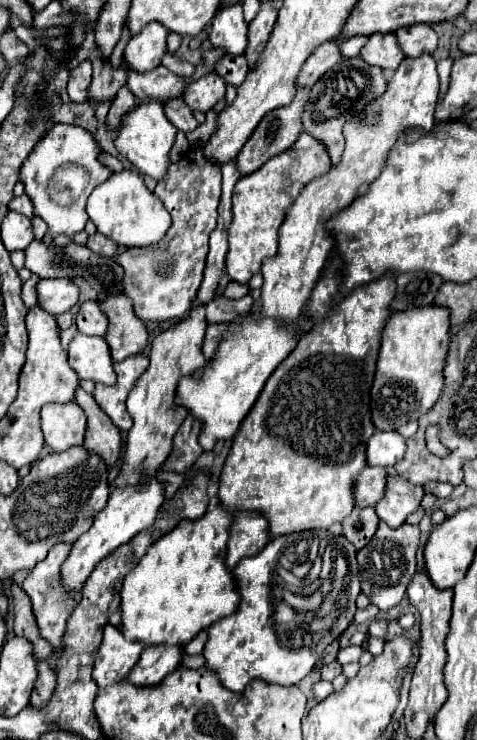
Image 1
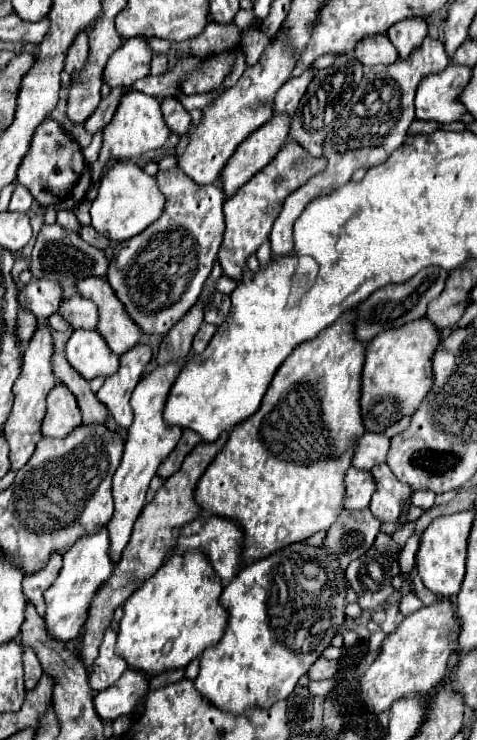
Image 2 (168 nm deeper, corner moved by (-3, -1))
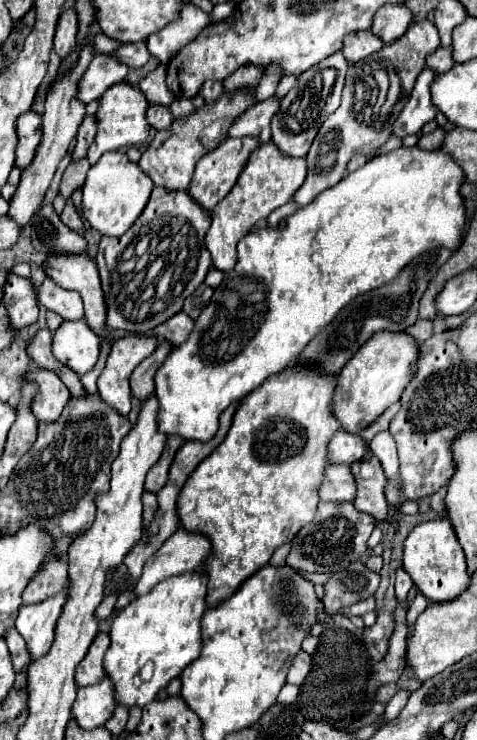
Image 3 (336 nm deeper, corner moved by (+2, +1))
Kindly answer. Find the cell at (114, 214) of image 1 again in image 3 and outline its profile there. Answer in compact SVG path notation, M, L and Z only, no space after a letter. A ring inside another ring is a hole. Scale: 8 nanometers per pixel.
M112 151L104 153L94 167L90 167L88 177L84 181L84 199L82 199L82 217L88 225L98 229L102 235L120 237L132 227L132 223L144 211L150 193L152 193L150 177L132 161L128 161L126 153Z

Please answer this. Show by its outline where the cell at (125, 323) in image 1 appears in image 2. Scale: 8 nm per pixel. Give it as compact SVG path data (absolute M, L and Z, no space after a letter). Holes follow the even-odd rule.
M83 277L77 281L77 293L91 299L99 309L97 331L115 355L129 351L141 337L141 331L129 321L123 305L117 301L111 285L103 277Z

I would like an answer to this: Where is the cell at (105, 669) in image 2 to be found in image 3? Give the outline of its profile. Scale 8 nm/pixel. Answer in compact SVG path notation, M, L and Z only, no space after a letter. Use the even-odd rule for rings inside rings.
M98 633L86 653L86 657L82 659L82 663L76 667L76 683L80 687L88 687L88 685L96 685L106 677L104 671L104 653L110 645L110 637L108 633Z

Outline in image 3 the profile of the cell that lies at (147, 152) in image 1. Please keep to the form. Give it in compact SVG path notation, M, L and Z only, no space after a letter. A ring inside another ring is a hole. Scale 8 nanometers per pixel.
M118 83L112 89L108 89L100 97L100 109L96 111L98 133L96 133L94 143L88 149L88 155L86 155L90 165L94 165L100 159L100 155L104 155L108 151L118 151L122 147L142 145L150 135L146 109L148 109L148 101L146 101L146 97L144 97L144 93L140 89L136 89L136 87L128 85L128 83Z

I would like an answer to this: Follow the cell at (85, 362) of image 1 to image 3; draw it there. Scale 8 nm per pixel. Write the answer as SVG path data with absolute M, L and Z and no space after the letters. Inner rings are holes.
M64 321L54 333L52 351L60 363L84 375L100 357L100 337L84 321Z

